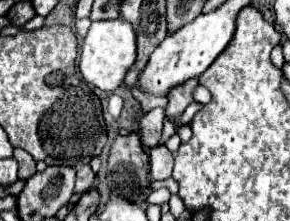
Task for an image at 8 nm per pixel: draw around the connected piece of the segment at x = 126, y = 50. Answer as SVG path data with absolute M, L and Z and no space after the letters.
M116 18L116 20L104 20L104 22L92 22L84 44L82 44L82 56L80 56L80 72L86 82L98 86L100 90L114 92L122 86L126 72L136 62L136 34L130 22Z

